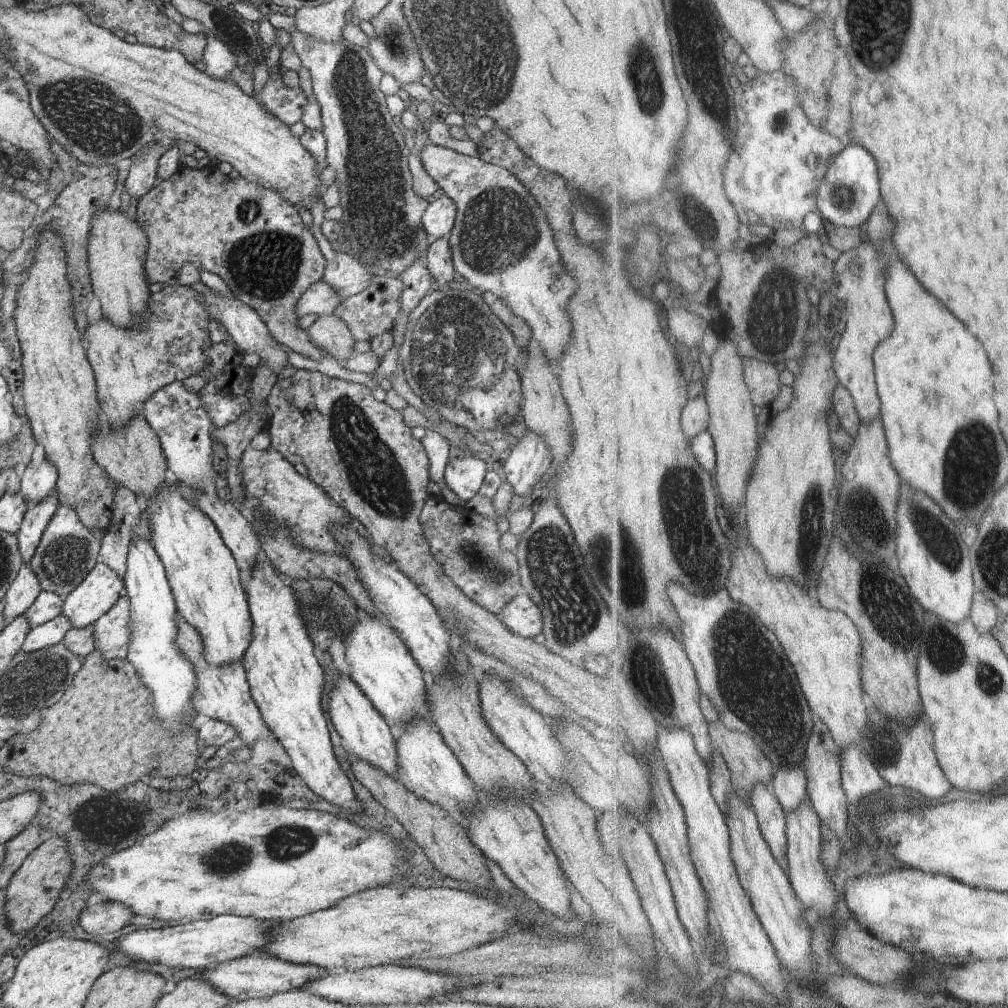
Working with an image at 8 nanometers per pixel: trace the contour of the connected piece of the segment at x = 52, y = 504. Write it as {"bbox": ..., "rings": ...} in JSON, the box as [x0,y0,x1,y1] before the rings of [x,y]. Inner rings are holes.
{"bbox":[16,492,58,563],"rings":[[[52,492],[45,500],[36,505],[30,505],[27,509],[21,528],[16,534],[17,548],[23,563],[31,563],[42,534],[58,508],[55,494],[56,492]]]}

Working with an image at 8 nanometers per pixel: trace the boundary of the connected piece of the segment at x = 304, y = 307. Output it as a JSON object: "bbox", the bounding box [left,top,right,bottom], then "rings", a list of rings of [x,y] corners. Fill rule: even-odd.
{"bbox":[295,280,344,317],"rings":[[[320,280],[318,283],[312,284],[298,300],[295,305],[295,314],[298,317],[310,314],[316,314],[318,317],[332,315],[342,300],[344,299],[340,299],[339,295],[332,290],[332,286]]]}

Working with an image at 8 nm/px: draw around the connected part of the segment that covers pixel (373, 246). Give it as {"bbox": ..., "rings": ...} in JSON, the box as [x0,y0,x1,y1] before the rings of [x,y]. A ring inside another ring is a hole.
{"bbox":[292,30,429,277],"rings":[[[300,30],[292,36],[295,51],[312,75],[314,96],[322,109],[322,133],[327,141],[325,162],[335,169],[335,182],[340,185],[339,205],[344,211],[341,222],[344,223],[346,249],[372,270],[400,277],[414,260],[426,255],[429,241],[428,234],[423,230],[422,218],[429,202],[414,193],[407,160],[410,153],[399,130],[398,120],[387,109],[382,98],[384,95],[374,92],[366,78],[364,56],[368,56],[369,52],[356,52],[355,45],[344,38],[338,43],[324,42]]]}

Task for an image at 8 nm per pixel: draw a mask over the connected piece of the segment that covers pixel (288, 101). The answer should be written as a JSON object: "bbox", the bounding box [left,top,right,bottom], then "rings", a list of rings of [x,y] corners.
{"bbox":[260,70,308,126],"rings":[[[280,70],[269,76],[269,80],[260,92],[260,98],[266,105],[265,108],[268,108],[275,118],[291,126],[302,121],[302,112],[308,101],[300,88],[287,88],[282,78]]]}

